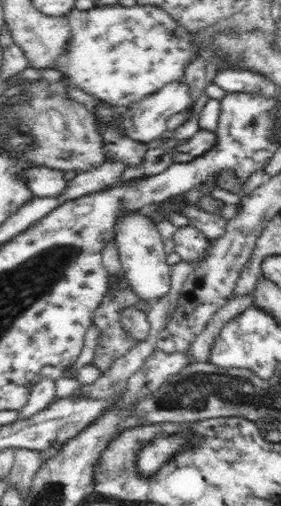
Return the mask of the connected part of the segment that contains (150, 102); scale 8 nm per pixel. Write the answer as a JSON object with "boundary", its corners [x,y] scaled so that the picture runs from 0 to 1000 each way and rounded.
{"boundary":[[[644,158],[584,168],[566,180],[431,215],[431,241],[466,277],[516,285],[594,259],[594,235],[623,223],[680,217],[687,194],[673,170]]]}

